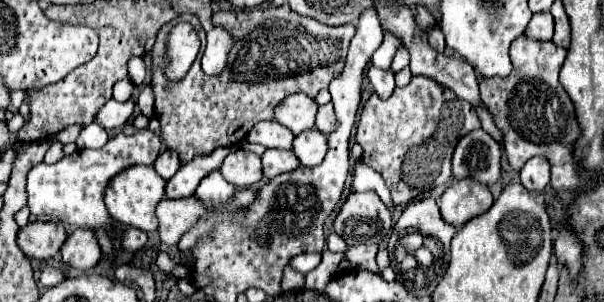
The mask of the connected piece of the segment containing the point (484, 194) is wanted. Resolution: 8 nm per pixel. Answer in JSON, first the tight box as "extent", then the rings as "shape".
{"extent":[441,179,493,227],"shape":[[[475,179],[453,181],[441,195],[441,215],[453,227],[461,227],[475,215],[481,215],[493,205],[493,195],[487,185]]]}

